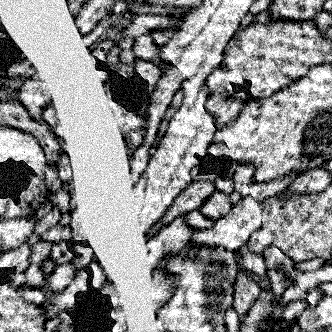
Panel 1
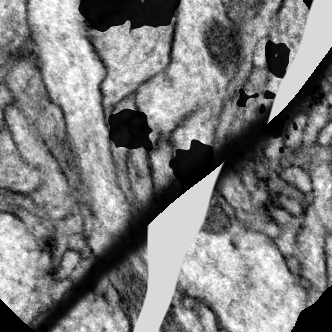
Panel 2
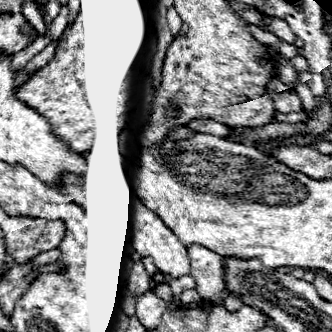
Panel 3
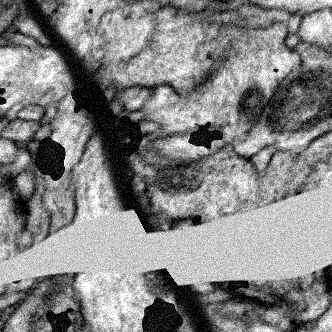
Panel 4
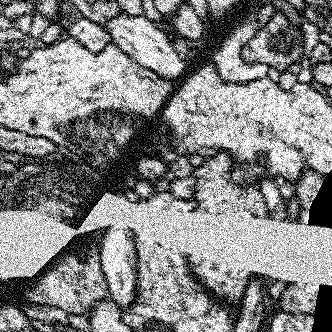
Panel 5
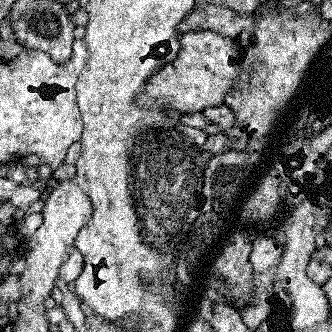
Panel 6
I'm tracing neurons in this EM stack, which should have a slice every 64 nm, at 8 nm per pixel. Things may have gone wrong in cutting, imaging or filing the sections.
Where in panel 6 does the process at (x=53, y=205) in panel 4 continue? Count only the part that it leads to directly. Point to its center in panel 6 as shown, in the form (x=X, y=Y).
(x=73, y=268)

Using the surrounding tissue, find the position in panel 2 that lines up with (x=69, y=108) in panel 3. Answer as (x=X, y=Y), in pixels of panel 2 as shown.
(x=123, y=69)

